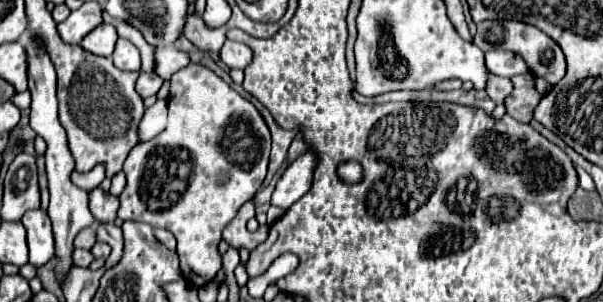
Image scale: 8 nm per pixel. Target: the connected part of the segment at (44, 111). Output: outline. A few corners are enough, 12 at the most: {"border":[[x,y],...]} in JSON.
{"border":[[26,38],[30,126],[48,144],[48,216],[62,286],[76,234],[94,222],[58,122],[56,74]]}

